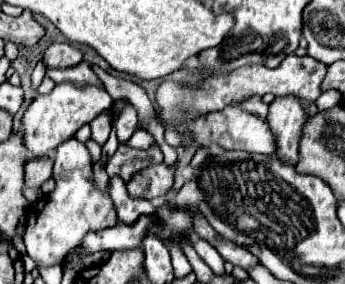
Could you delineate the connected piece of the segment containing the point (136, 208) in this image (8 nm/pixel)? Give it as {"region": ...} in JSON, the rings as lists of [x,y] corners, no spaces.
{"region":[[[110,177],[110,199],[116,205],[118,211],[118,219],[126,225],[134,225],[140,217],[150,217],[150,225],[148,225],[148,233],[162,237],[162,224],[164,216],[158,202],[147,199],[132,199],[128,195],[126,183],[118,177]]]}

